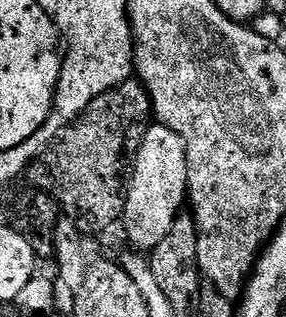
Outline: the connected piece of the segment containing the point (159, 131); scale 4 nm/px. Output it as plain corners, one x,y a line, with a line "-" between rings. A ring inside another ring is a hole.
151,125
144,141
134,155
134,166
128,176
126,208
121,226
126,226
131,248
142,253
153,251
170,232
188,203
188,157
184,141
172,129
-
139,247
139,248
138,248

